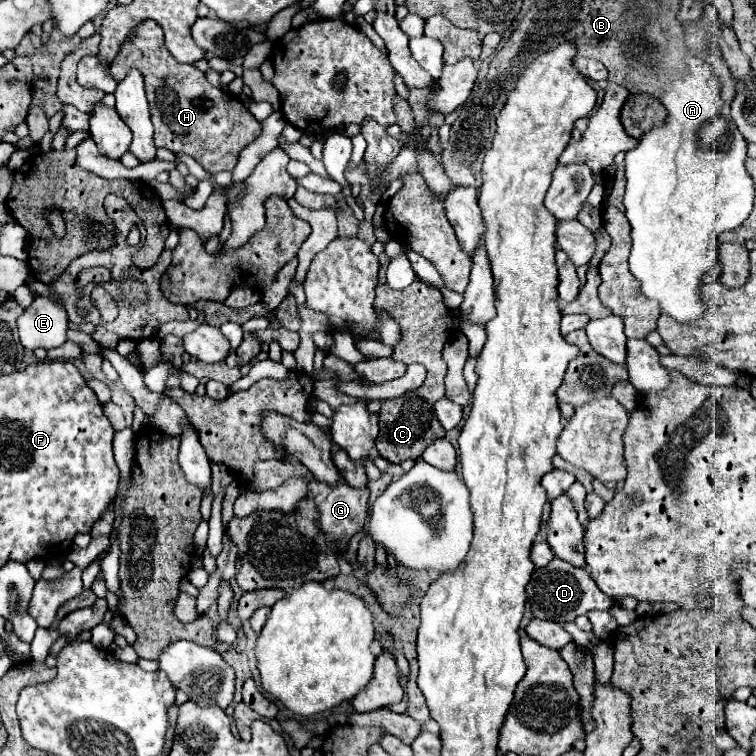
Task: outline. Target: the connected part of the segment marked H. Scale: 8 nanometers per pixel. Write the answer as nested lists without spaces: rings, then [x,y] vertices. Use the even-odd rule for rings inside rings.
[[[156,21],[138,25],[136,37],[120,49],[110,65],[110,73],[116,81],[124,79],[130,69],[140,69],[146,83],[156,147],[166,147],[174,153],[188,153],[206,171],[216,173],[232,171],[240,151],[260,135],[260,123],[236,95],[214,87],[196,67],[172,59],[164,47],[162,27]]]

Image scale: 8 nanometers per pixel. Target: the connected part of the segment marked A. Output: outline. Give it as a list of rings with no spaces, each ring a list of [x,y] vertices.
[[[692,51],[686,55],[688,75],[662,87],[660,101],[668,117],[662,127],[648,131],[640,145],[626,153],[626,219],[632,225],[630,271],[642,283],[642,293],[660,303],[662,311],[680,323],[700,319],[708,309],[700,297],[700,277],[718,261],[718,233],[742,225],[754,205],[754,183],[744,169],[746,143],[732,119],[724,111],[728,103],[720,97],[720,81]]]

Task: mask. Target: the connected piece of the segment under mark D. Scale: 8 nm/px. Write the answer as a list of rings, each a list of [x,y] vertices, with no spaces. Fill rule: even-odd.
[[[554,557],[552,563],[548,563],[548,567],[534,569],[532,579],[526,585],[526,593],[528,593],[528,601],[532,605],[534,617],[558,621],[558,623],[574,621],[578,615],[586,615],[592,609],[608,611],[614,605],[614,601],[596,587],[594,579],[584,569],[578,569],[558,557]]]

